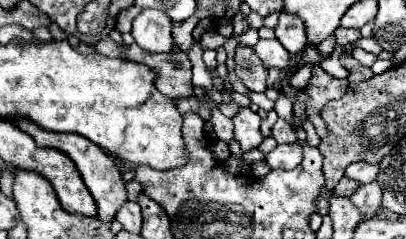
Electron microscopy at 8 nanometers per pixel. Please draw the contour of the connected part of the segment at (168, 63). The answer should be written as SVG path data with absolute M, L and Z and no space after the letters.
M135 43L127 47L127 59L143 63L159 73L157 89L171 97L171 99L187 99L193 97L193 83L191 83L191 61L183 51L171 53L147 53L141 51Z

